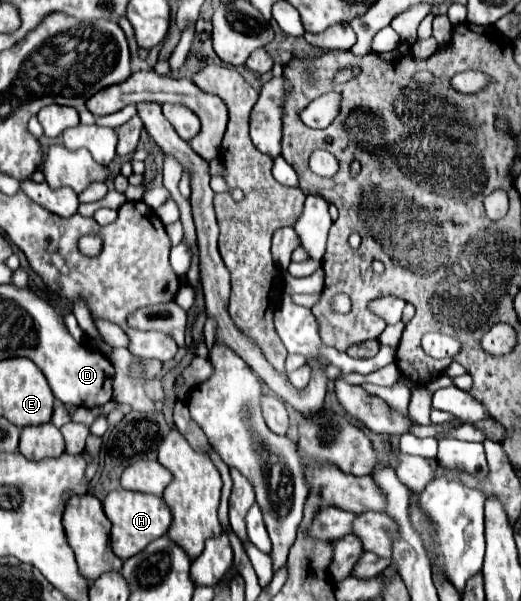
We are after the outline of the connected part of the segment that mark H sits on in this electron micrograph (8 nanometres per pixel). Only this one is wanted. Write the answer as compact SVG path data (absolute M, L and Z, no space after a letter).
M116 489L106 495L102 505L104 505L106 517L112 523L112 533L110 533L112 549L122 561L140 553L154 539L166 535L170 521L172 521L172 515L170 515L170 509L166 507L166 503L160 497L148 495L148 493L134 493L134 491L126 491L126 489Z

